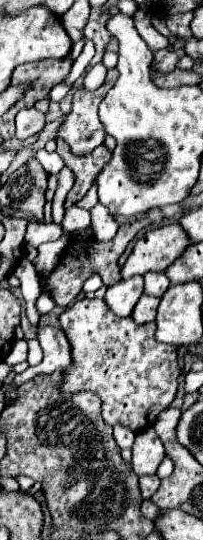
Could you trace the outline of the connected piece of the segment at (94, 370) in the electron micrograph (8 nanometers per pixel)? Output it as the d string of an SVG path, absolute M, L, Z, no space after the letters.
M83 298L77 300L59 316L59 324L73 348L73 366L65 372L61 392L79 392L79 390L95 392L103 400L103 420L107 420L107 424L111 426L121 422L129 426L133 432L141 432L149 428L149 412L153 426L159 412L173 402L177 394L177 378L181 374L177 366L177 348L173 344L159 344L155 340L155 322L139 326L133 322L133 318L115 316L103 300Z

